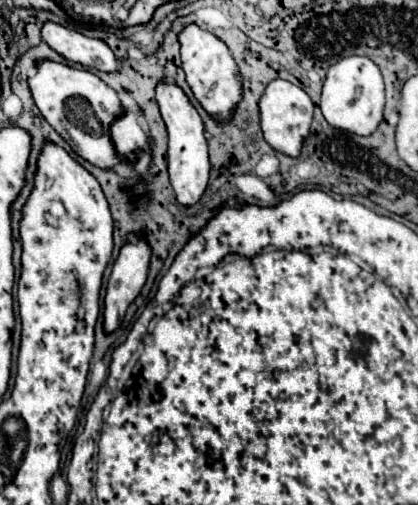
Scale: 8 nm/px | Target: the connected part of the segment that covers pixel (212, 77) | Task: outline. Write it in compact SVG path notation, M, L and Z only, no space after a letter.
M191 24L179 34L181 42L181 60L183 60L183 70L185 70L185 80L197 98L197 102L203 106L203 110L213 116L219 122L231 122L237 104L243 98L243 82L239 74L239 66L231 58L229 48L225 42L221 42L217 36L211 32L201 30L199 26Z

